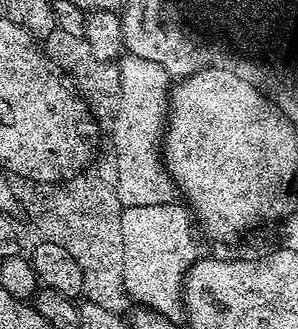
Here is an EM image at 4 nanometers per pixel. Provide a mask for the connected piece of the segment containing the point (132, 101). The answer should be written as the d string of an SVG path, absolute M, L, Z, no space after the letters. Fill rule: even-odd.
M124 55L118 61L118 89L119 85L122 107L116 120L116 140L123 149L118 190L120 205L125 209L171 205L177 200L178 190L164 167L161 145L170 112L170 76L158 63Z

